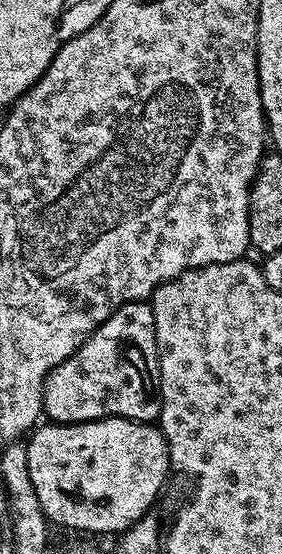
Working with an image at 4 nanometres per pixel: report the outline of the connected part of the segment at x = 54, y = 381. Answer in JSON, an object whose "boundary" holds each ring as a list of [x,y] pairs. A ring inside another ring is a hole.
{"boundary":[[[130,301],[126,305],[121,305],[112,314],[112,316],[107,319],[104,323],[100,323],[100,327],[95,329],[93,333],[90,334],[89,337],[86,338],[85,343],[77,349],[77,351],[71,355],[68,359],[64,359],[64,363],[60,363],[58,366],[53,369],[49,375],[46,376],[46,386],[44,387],[44,395],[42,396],[42,407],[45,413],[45,416],[49,418],[51,422],[57,423],[59,425],[76,425],[79,421],[99,421],[102,417],[108,417],[108,411],[114,411],[112,407],[122,407],[122,411],[124,411],[124,417],[127,417],[130,421],[145,421],[147,423],[157,422],[158,412],[162,410],[162,407],[156,407],[150,399],[146,399],[144,395],[156,395],[158,394],[158,361],[152,361],[152,355],[146,355],[146,353],[158,353],[158,348],[156,347],[156,327],[154,326],[154,313],[150,310],[149,304],[146,301]],[[146,361],[146,365],[150,365],[150,367],[142,367],[140,365],[140,369],[146,369],[146,371],[140,371],[140,375],[136,375],[136,365],[138,363],[144,363]],[[92,383],[94,383],[94,387],[98,387],[100,389],[100,393],[98,393],[98,399],[92,403]]]}

